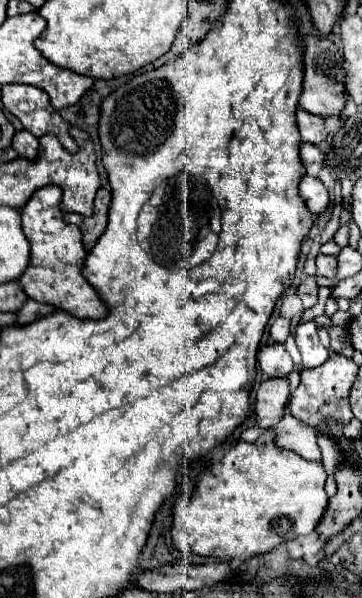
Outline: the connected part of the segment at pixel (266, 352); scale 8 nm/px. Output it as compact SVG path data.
M267 344L257 354L259 366L267 378L287 378L293 372L293 360L283 344Z

